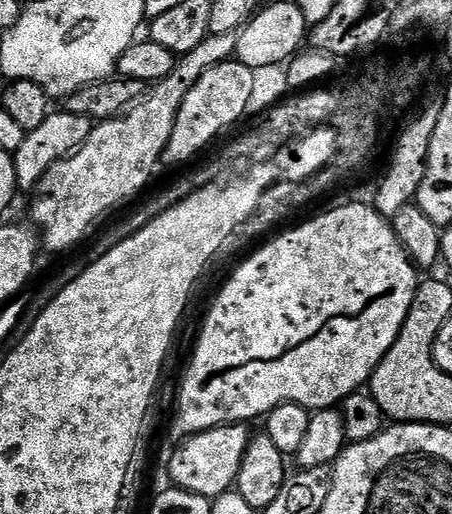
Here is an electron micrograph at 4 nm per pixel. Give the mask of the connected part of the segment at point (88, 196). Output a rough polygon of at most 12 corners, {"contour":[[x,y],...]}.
{"contour":[[210,35],[144,101],[100,120],[31,195],[44,250],[71,250],[162,162],[179,105],[236,35]]}

